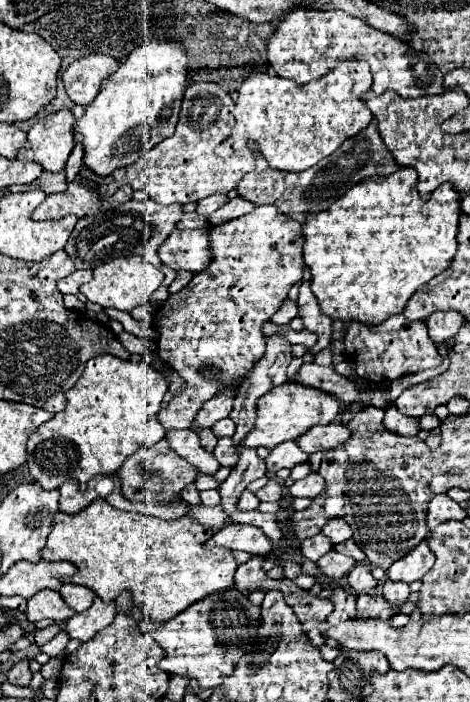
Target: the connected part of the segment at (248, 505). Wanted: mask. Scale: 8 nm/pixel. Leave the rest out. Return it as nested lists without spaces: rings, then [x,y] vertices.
[[[245,490],[245,492],[241,494],[239,502],[237,502],[237,508],[239,508],[239,510],[255,510],[257,506],[259,506],[259,500],[257,500],[257,496],[255,496],[253,492],[249,492],[249,490]]]

